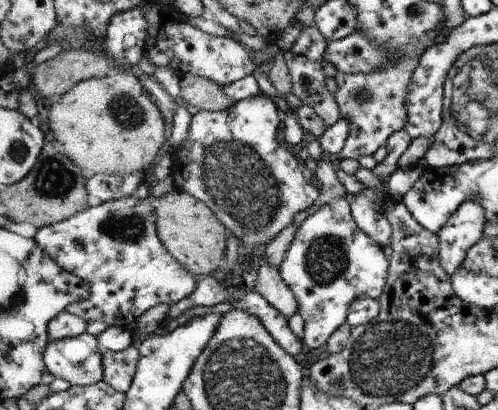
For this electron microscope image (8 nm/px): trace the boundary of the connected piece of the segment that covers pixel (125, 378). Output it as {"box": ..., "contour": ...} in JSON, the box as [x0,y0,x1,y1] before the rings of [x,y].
{"box":[103,346,139,392],"contour":[[[128,346],[120,352],[103,350],[104,380],[118,392],[126,392],[133,382],[134,370],[139,363],[138,348]]]}

